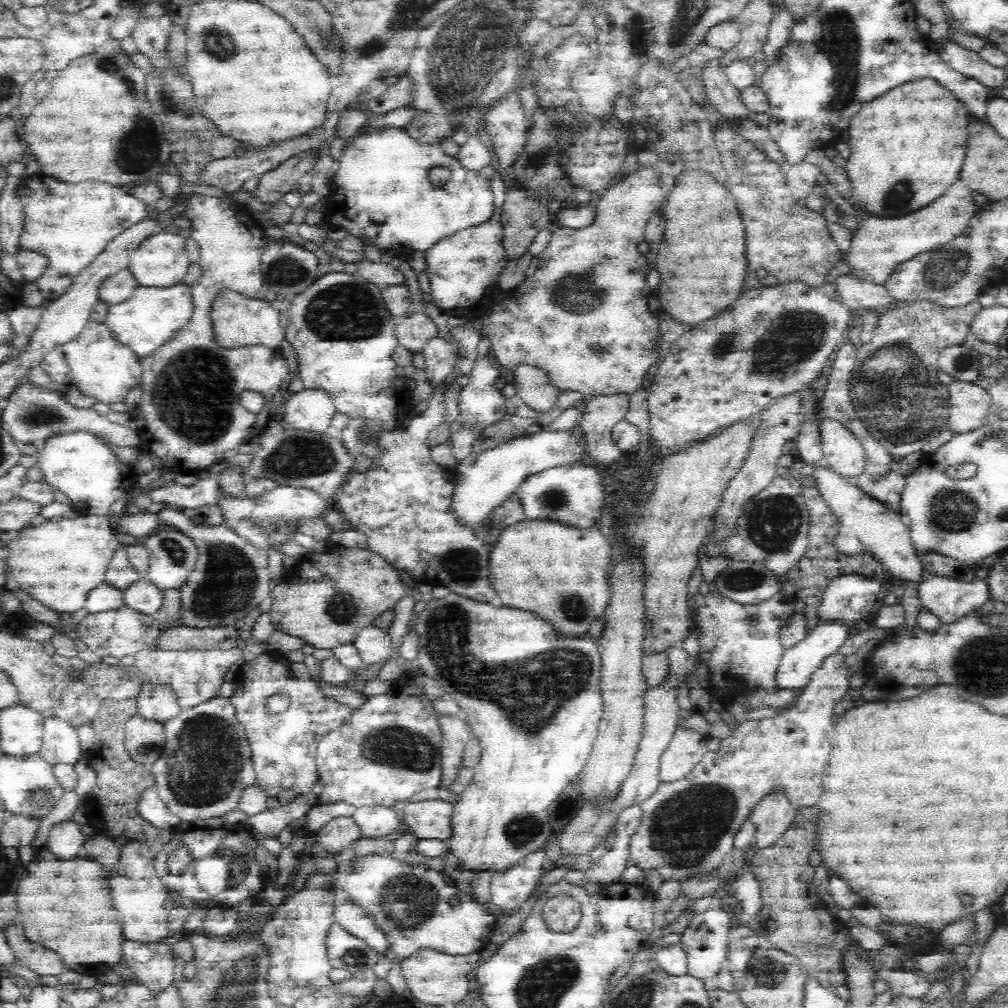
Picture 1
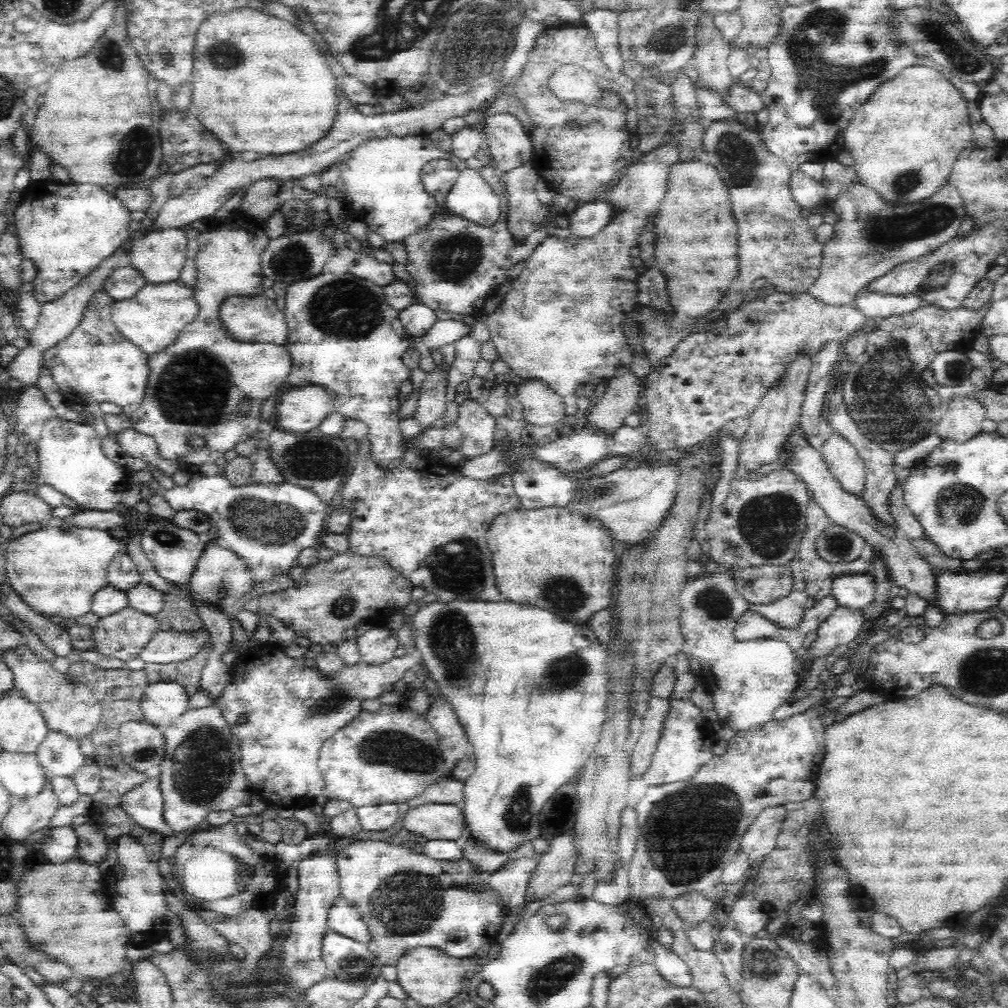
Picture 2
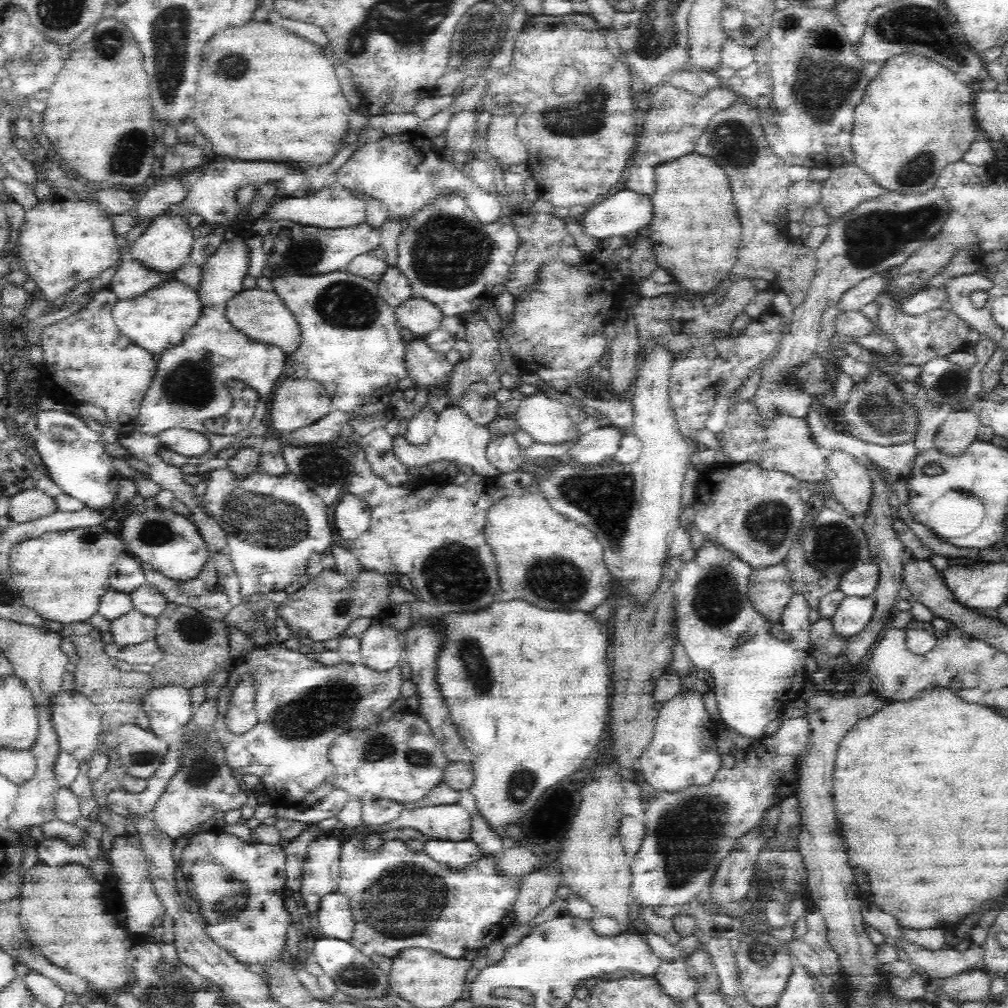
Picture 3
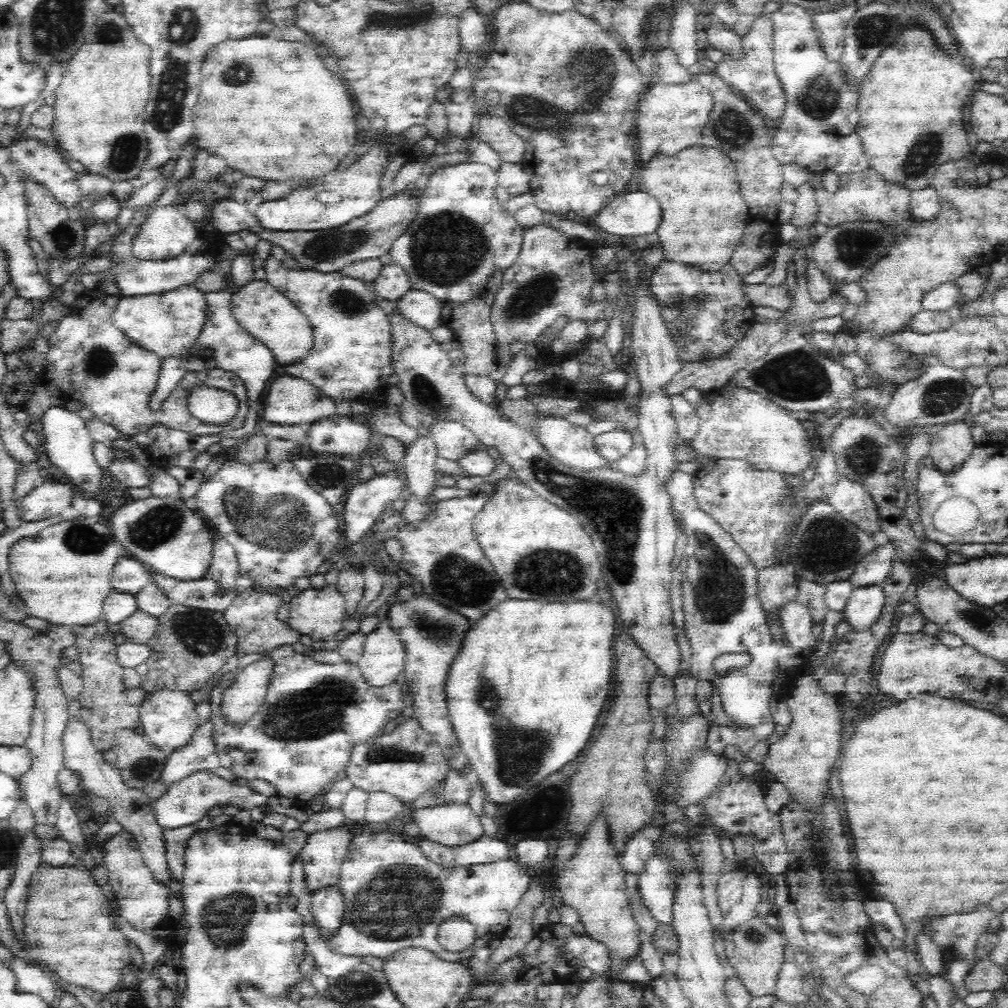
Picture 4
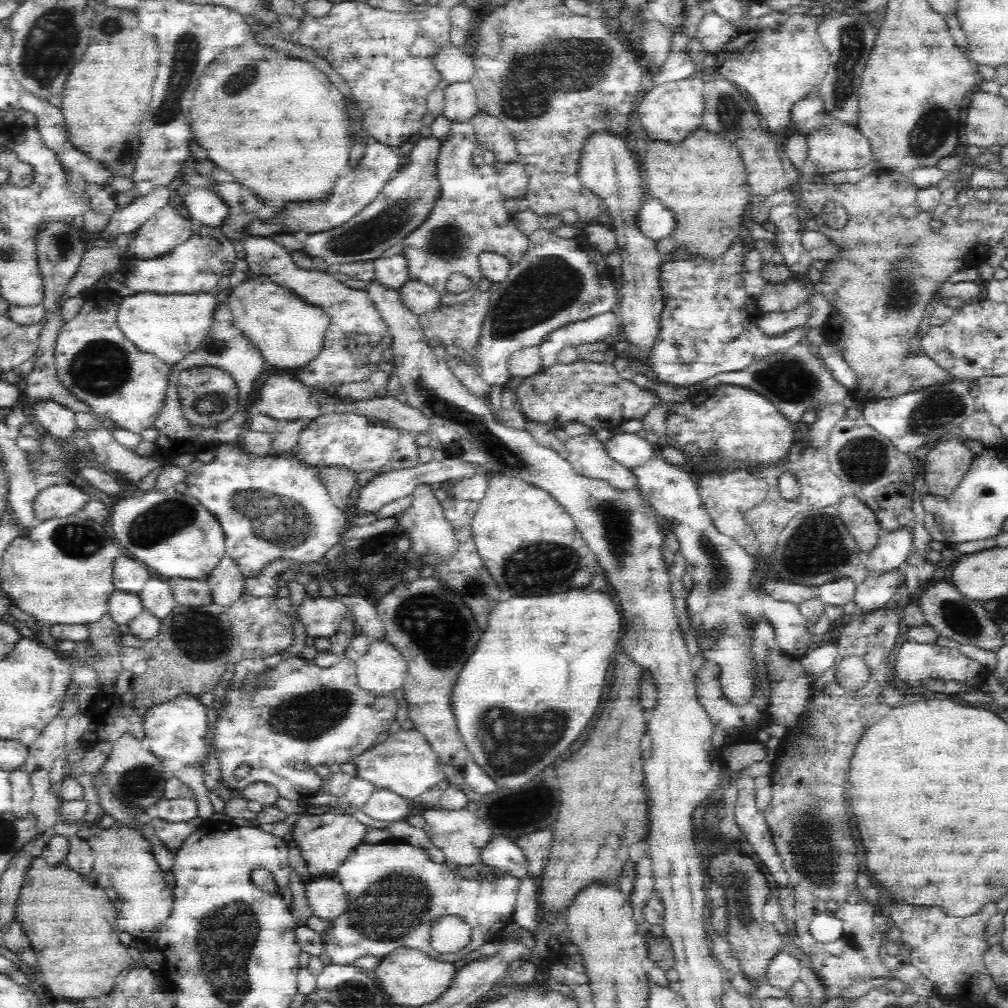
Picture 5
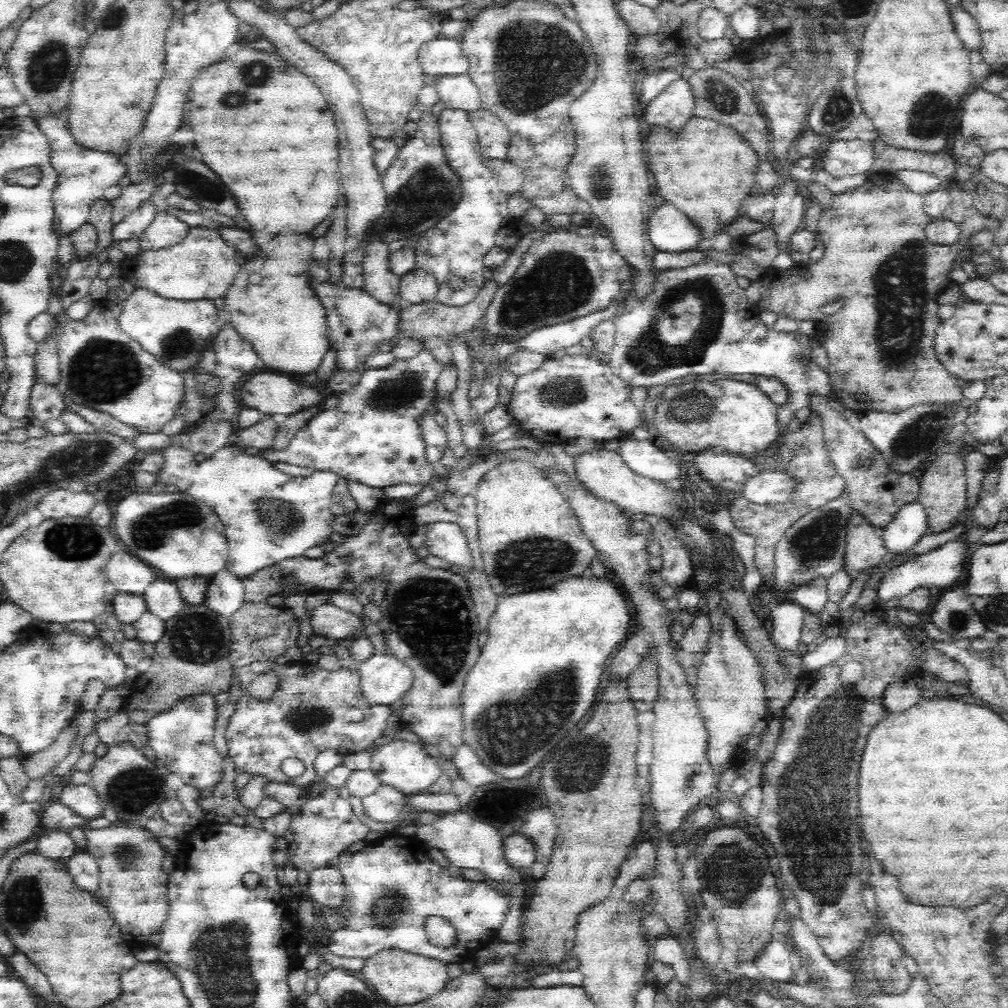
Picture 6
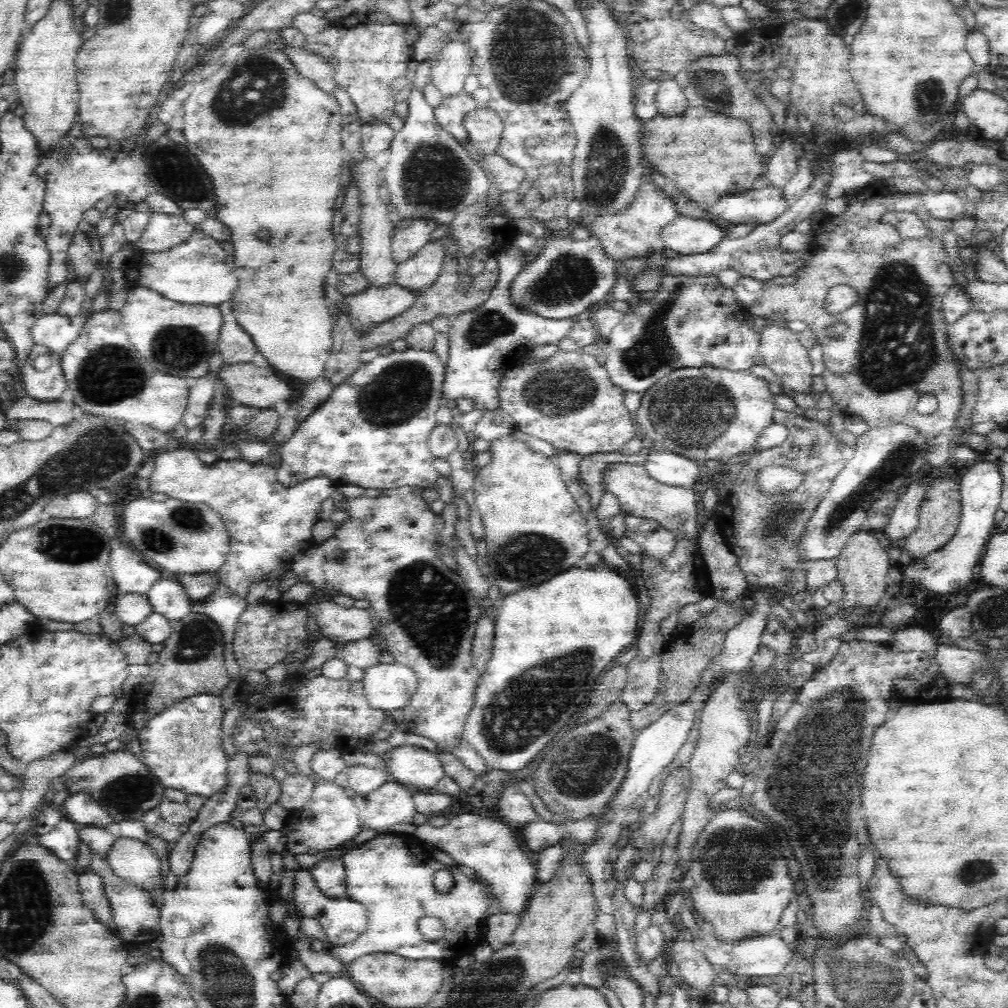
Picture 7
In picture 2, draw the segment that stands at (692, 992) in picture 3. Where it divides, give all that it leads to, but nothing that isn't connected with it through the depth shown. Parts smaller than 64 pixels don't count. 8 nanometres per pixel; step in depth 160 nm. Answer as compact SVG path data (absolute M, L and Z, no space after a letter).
M654 941L652 949L654 954L653 962L664 979L672 981L680 987L693 984L690 969L688 969L688 965L682 957L674 953L668 946L664 946L657 941Z

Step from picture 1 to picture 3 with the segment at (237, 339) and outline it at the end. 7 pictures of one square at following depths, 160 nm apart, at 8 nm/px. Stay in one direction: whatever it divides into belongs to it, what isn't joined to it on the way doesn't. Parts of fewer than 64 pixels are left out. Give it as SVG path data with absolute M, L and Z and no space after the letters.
M257 288L243 291L227 303L225 314L228 323L252 341L280 347L286 356L299 347L300 327L275 292Z

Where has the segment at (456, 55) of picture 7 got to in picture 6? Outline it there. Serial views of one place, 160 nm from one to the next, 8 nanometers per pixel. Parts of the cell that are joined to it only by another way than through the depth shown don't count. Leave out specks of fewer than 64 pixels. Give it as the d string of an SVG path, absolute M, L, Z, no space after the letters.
M467 74L435 79L434 88L437 90L439 101L445 104L446 108L468 113L481 108L479 90Z

